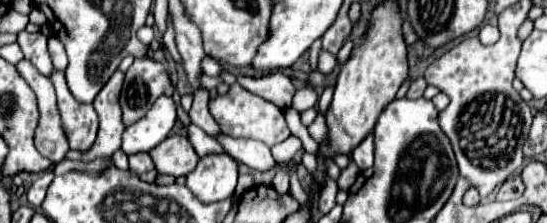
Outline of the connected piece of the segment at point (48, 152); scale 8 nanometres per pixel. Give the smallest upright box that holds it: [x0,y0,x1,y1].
[16,60,70,164]

